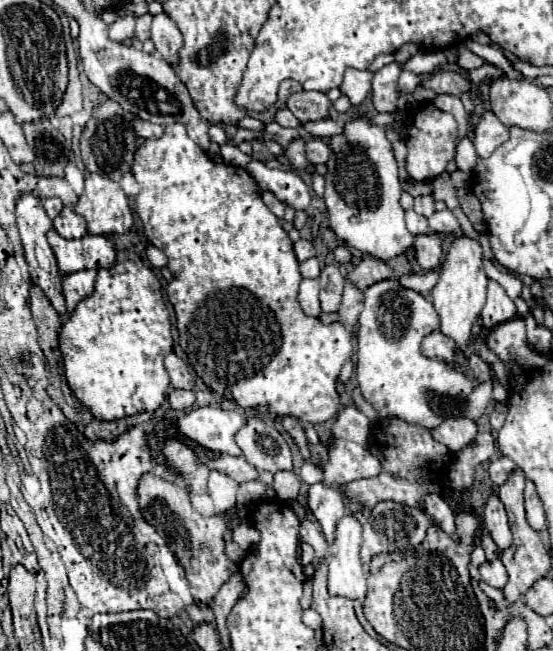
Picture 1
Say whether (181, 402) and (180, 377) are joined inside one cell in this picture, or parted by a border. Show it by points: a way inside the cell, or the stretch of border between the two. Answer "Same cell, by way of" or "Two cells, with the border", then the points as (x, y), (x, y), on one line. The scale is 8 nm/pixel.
Two cells, with the border (170, 386), (179, 389), (193, 390)

